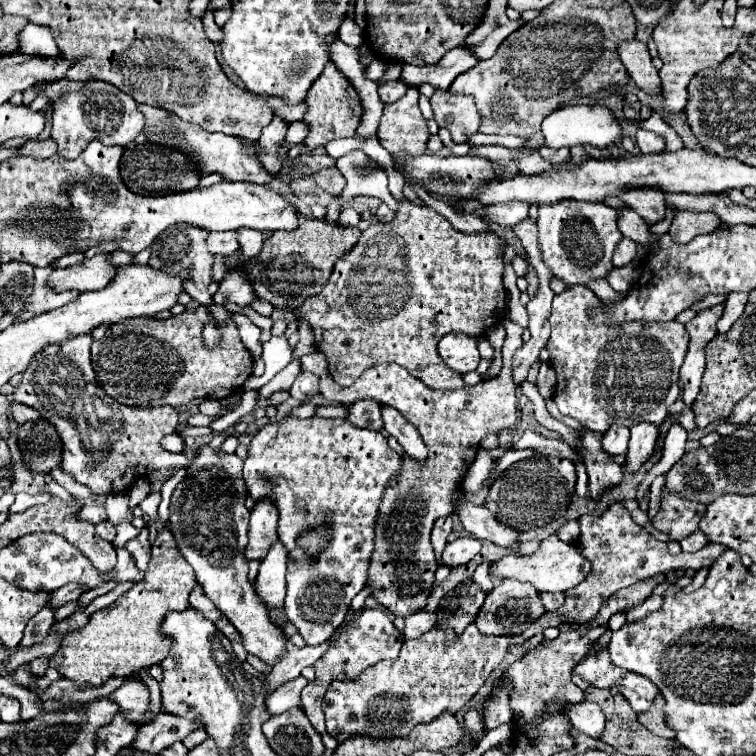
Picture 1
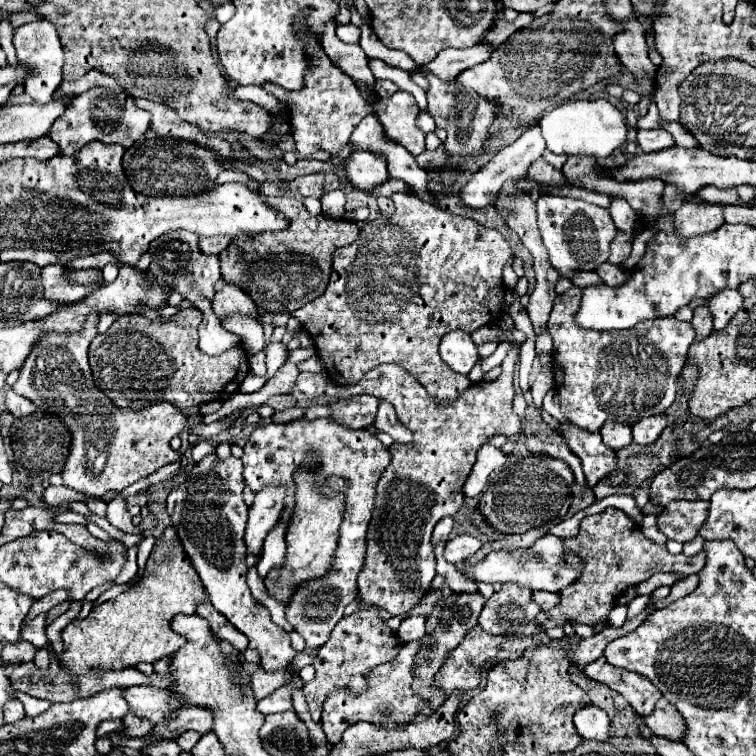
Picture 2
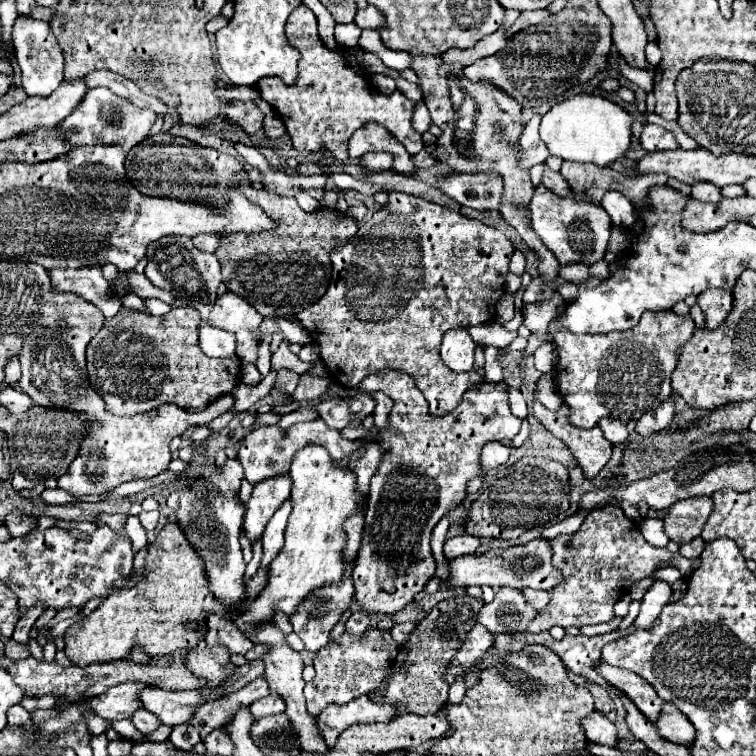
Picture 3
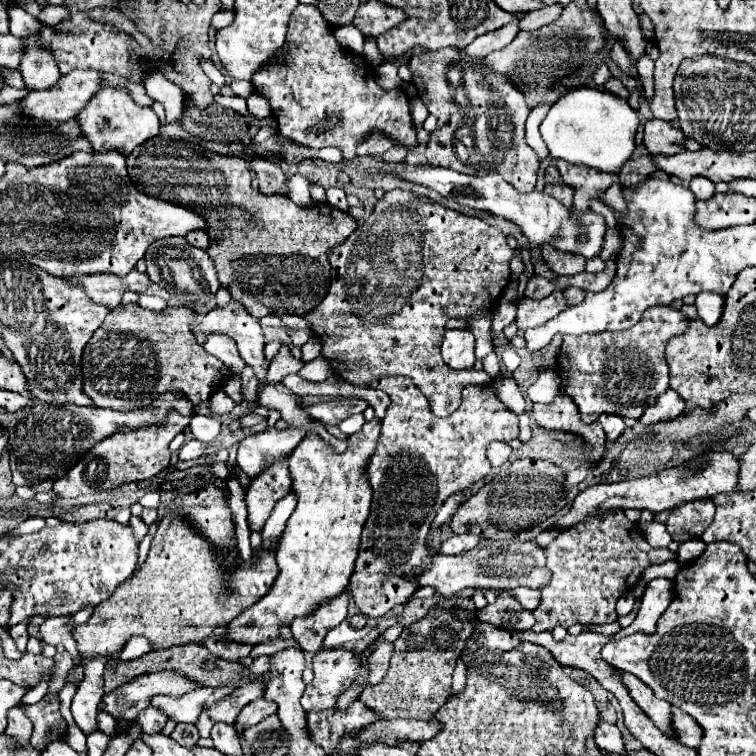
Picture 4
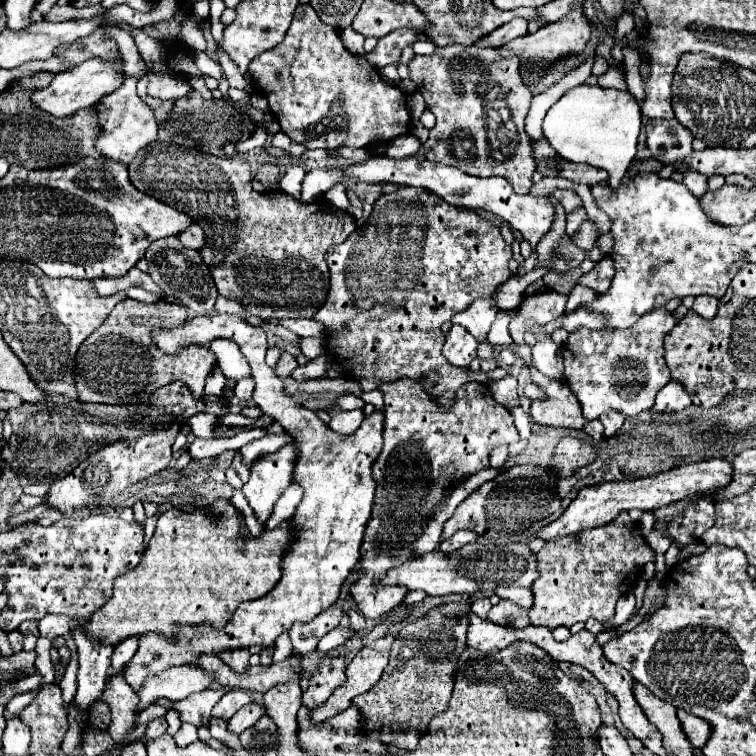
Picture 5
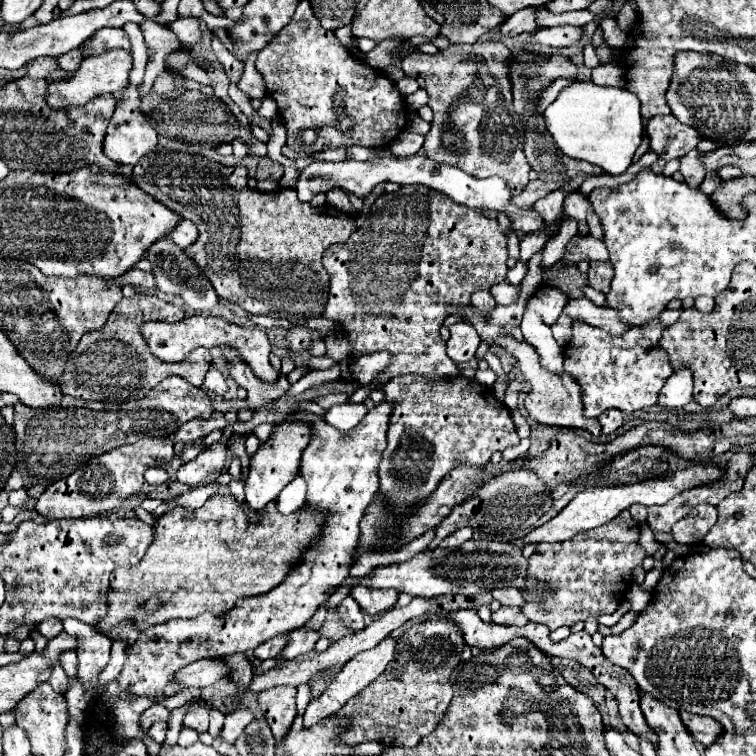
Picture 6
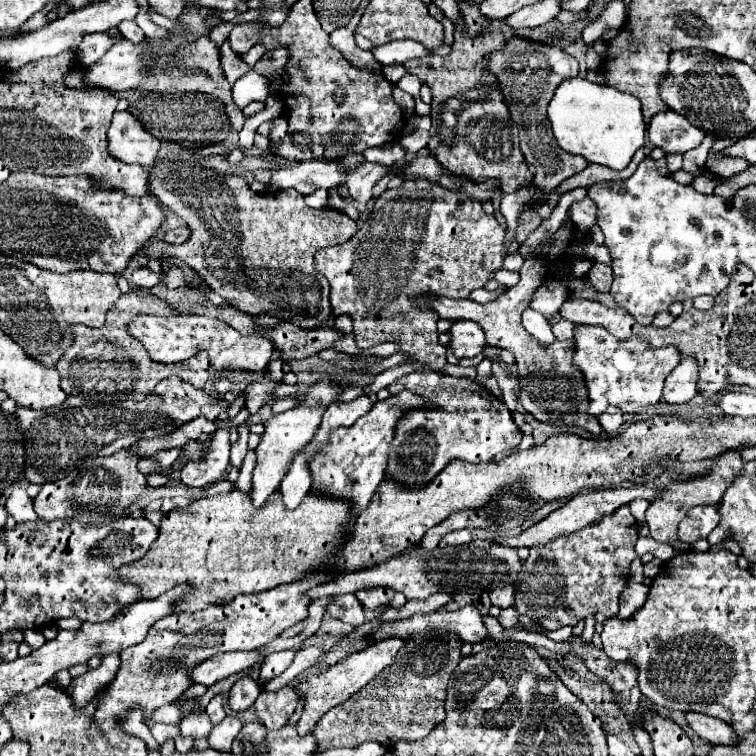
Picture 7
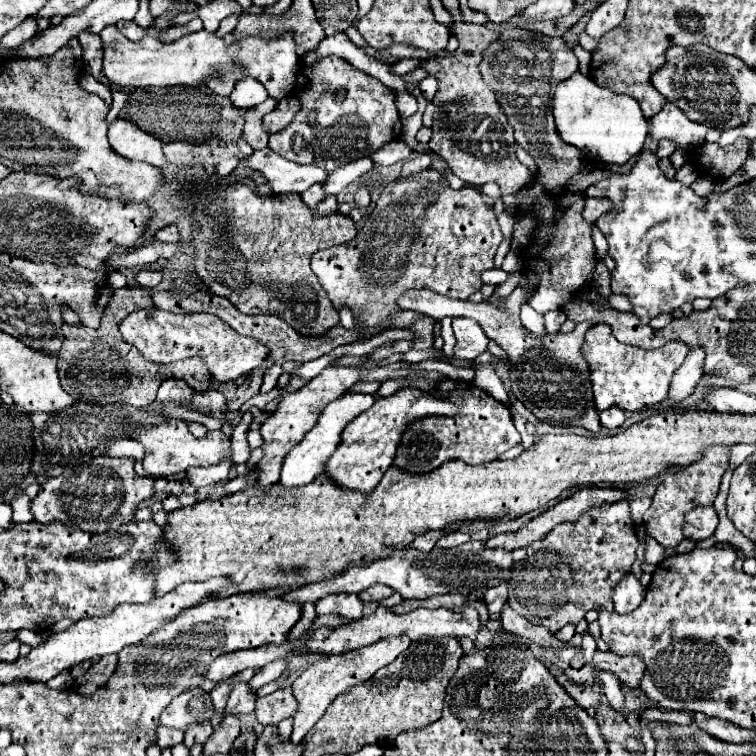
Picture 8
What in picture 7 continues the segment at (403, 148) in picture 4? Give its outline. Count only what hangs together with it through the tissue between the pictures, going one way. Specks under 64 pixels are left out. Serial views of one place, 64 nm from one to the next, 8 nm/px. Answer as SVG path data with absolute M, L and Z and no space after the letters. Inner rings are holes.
M416 130L416 132L408 134L408 136L402 136L402 138L400 138L400 144L404 146L406 152L414 154L414 152L426 148L426 144L428 144L428 136L430 136L430 134L428 134L426 130Z

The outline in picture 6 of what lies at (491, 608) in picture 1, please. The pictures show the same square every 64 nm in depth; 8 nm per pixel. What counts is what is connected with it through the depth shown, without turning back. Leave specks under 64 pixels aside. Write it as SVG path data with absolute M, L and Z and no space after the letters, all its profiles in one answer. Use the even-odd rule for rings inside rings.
M502 606L498 612L492 614L492 620L496 624L502 624L502 626L512 626L512 624L526 624L528 620L524 618L524 614L520 612L520 608L510 608L510 606Z

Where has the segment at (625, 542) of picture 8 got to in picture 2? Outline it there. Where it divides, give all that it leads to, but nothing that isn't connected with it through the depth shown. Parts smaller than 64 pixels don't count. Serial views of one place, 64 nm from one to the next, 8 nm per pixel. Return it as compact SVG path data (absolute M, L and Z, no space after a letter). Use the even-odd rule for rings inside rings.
M606 508L600 514L586 516L580 524L580 532L574 538L562 538L562 544L566 550L576 552L580 560L584 560L584 572L580 574L580 580L576 584L570 584L566 590L562 590L560 604L548 614L540 612L536 616L538 624L532 620L528 626L528 636L554 628L554 626L564 626L564 624L588 624L596 626L600 620L608 620L616 596L624 592L624 588L630 588L646 578L650 578L654 572L680 572L682 576L690 576L700 572L700 568L706 562L706 552L702 550L696 556L684 556L684 554L670 554L666 546L658 546L650 542L636 522L628 518L622 510L618 508Z

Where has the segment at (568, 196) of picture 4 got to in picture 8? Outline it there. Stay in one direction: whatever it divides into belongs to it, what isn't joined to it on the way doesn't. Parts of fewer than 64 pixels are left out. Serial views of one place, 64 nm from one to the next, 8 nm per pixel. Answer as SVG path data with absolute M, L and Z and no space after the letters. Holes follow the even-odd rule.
M586 198L586 206L584 206L582 216L584 216L588 222L596 222L598 216L600 216L602 212L608 212L608 208L612 208L610 200L594 200L594 198Z

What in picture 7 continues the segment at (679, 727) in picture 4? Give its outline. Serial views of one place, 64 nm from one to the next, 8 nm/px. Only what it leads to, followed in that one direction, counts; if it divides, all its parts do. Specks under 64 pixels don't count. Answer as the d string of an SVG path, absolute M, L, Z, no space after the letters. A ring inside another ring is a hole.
M688 712L686 720L692 726L692 730L710 744L738 744L738 736L736 736L736 732L732 732L732 726L724 724L718 718Z

